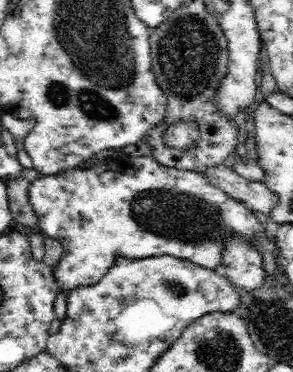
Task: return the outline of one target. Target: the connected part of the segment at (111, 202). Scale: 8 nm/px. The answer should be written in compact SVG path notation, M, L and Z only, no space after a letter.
M125 154L89 168L72 168L51 176L40 173L27 192L38 226L62 242L63 252L53 276L65 293L98 283L119 256L174 256L221 270L226 236L240 234L253 244L256 234L264 231L252 210L228 197L200 171L166 167L152 156Z

